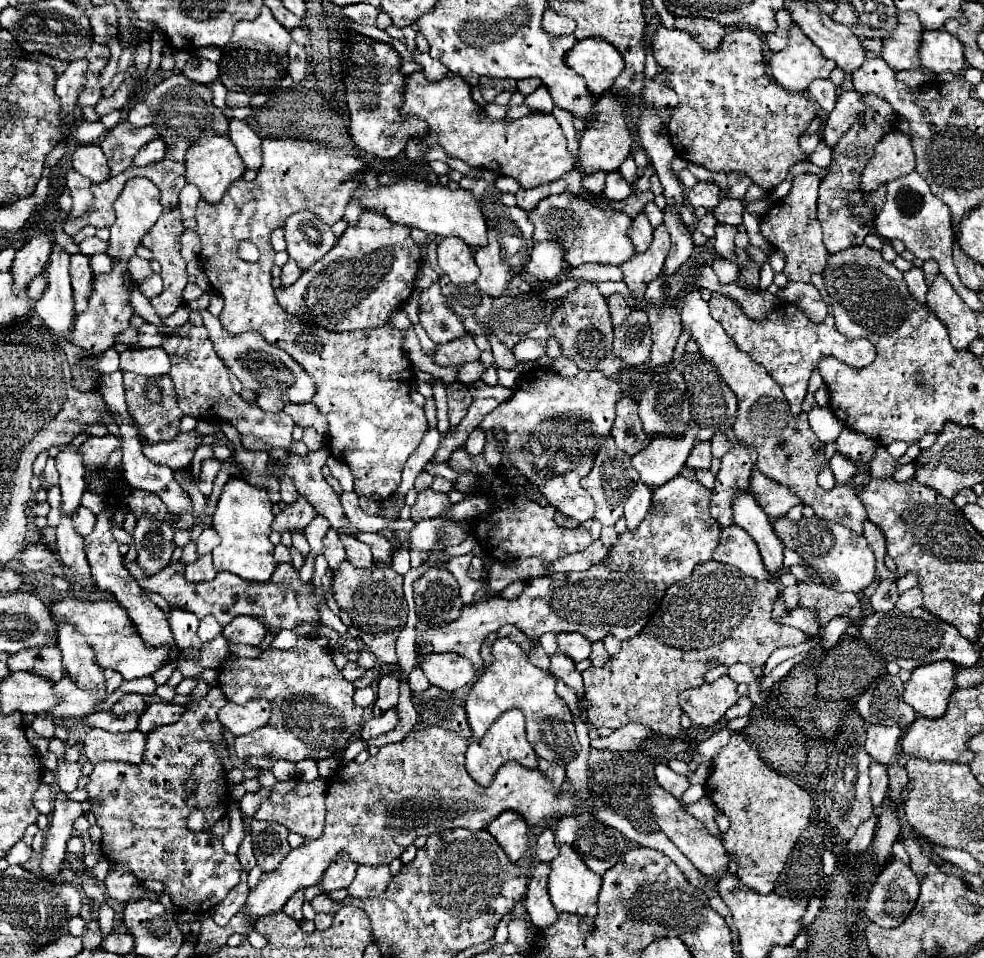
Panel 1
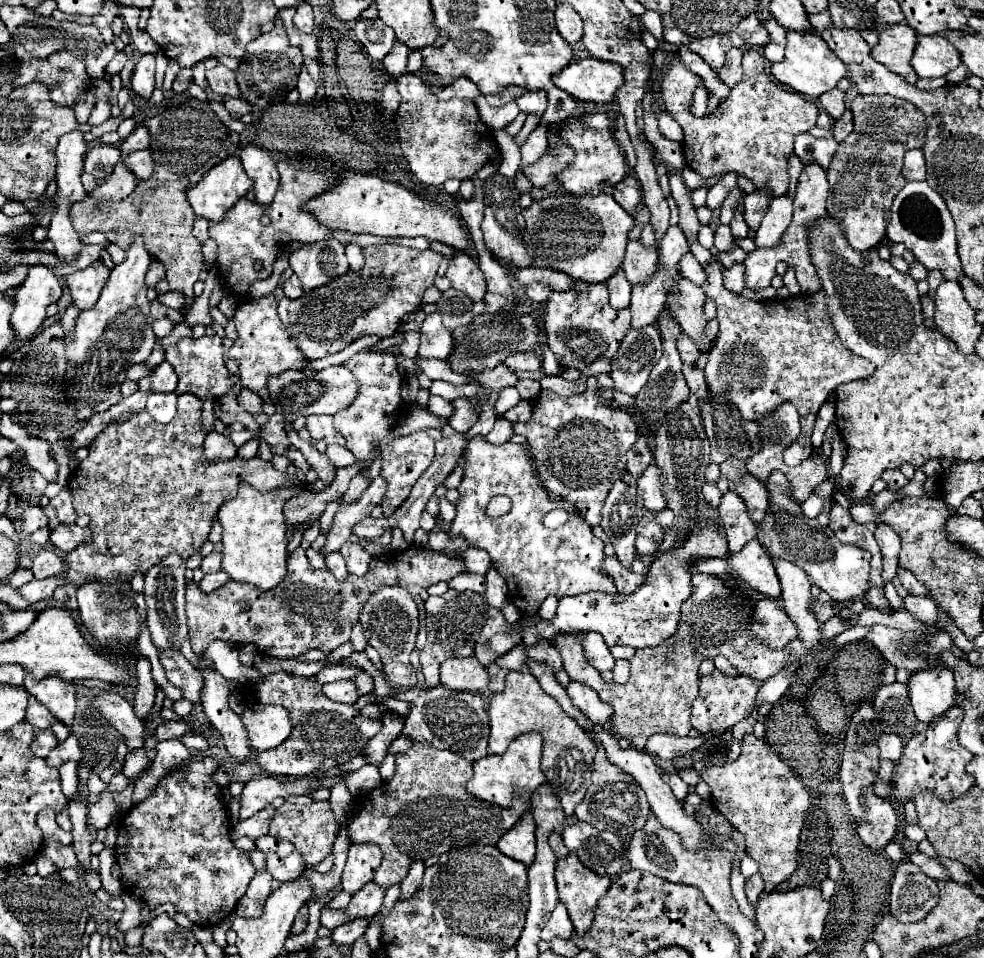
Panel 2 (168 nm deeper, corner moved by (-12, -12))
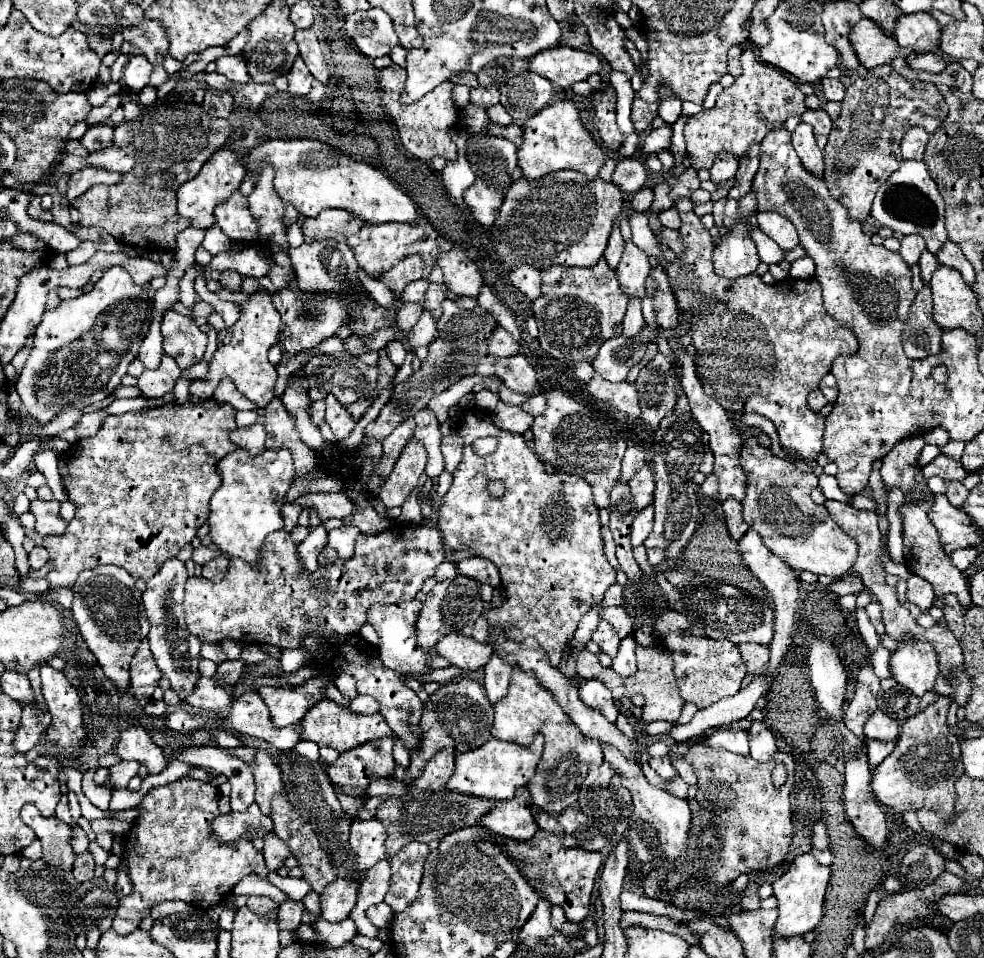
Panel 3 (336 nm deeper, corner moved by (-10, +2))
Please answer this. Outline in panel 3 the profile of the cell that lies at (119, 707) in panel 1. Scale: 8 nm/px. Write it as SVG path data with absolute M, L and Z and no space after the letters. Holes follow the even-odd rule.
M142 640L138 652L132 658L130 676L132 676L130 690L132 690L134 698L138 700L140 706L146 706L152 698L154 688L158 686L158 680L162 678L162 672L154 664L154 658L152 658L152 652L150 652L146 640Z

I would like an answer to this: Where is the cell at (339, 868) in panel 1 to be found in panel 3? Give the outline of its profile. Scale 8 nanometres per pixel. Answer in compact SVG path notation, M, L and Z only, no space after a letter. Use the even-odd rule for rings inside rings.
M376 818L352 822L350 826L350 854L354 860L354 870L364 872L372 868L384 856L386 830Z

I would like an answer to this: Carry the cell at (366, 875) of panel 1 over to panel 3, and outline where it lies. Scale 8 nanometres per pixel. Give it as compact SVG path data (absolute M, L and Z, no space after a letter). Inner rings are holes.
M338 878L326 892L322 892L322 918L328 922L342 922L350 916L358 898L358 882Z

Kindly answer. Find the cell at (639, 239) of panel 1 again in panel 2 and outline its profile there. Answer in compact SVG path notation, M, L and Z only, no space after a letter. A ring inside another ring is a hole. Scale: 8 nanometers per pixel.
M632 240L626 246L626 258L624 258L622 270L628 282L636 286L652 278L652 274L656 272L656 262L658 262L658 252L654 248L646 248L638 240Z

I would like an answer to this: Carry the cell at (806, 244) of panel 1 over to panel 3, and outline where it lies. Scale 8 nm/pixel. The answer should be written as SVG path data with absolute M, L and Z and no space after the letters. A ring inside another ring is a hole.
M798 124L798 128L792 134L792 146L802 160L802 166L814 174L816 178L824 176L824 160L822 160L822 150L816 146L812 128L808 124Z

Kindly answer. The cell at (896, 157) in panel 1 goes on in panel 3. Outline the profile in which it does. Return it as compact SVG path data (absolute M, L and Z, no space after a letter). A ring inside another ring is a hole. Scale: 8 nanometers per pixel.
M910 128L902 138L902 158L904 160L922 160L928 144L928 132L924 128Z

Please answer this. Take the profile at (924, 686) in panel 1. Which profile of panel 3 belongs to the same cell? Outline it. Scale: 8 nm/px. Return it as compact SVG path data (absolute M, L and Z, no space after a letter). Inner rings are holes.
M902 640L890 656L890 672L898 684L920 698L936 686L940 672L938 654L924 640Z

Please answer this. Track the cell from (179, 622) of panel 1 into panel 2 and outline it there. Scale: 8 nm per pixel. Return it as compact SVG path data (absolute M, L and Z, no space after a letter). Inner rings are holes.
M200 670L204 676L204 690L202 690L202 708L208 716L210 724L222 734L222 742L228 754L238 760L246 762L252 758L252 748L248 746L248 734L240 716L230 710L228 706L228 680L218 674L216 670Z

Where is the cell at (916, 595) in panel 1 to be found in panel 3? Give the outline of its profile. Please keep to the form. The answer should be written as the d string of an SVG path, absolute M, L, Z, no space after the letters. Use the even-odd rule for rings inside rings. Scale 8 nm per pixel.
M910 574L910 578L906 580L908 582L908 592L906 592L906 600L916 604L920 608L920 612L928 612L932 608L932 602L934 602L934 592L932 592L932 586L922 580L920 576L914 576Z

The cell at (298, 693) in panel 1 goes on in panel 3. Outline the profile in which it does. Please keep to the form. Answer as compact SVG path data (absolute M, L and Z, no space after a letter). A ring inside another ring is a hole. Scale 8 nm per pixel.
M324 698L318 704L314 704L302 718L300 726L302 726L302 734L300 734L302 740L312 740L320 748L330 746L330 748L336 748L338 752L346 752L350 748L356 748L358 744L364 744L364 742L370 742L370 740L376 740L382 736L392 736L392 730L380 712L356 714L350 708L340 706L330 698Z

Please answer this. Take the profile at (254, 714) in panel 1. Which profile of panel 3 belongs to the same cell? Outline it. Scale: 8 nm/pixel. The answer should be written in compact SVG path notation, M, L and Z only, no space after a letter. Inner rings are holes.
M314 678L318 680L318 686L314 682L306 682L306 686L298 686L294 690L286 688L274 688L274 686L262 686L258 688L258 694L262 696L264 704L270 708L270 720L274 726L284 728L290 724L298 724L308 712L308 708L324 698L322 686L328 684L328 678Z

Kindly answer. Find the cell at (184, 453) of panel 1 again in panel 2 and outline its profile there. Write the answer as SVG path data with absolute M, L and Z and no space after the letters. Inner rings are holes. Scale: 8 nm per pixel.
M210 432L206 442L204 442L204 454L208 460L228 460L228 458L236 458L238 448L234 446L234 442L218 432Z

